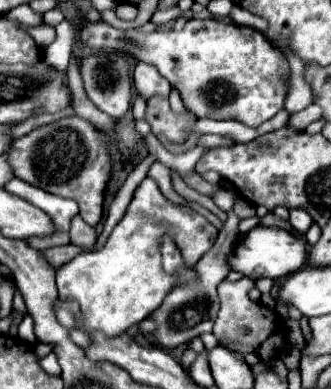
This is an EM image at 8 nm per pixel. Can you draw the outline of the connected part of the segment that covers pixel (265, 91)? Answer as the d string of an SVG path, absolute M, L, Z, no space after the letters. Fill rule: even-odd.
M188 20L182 32L176 30L154 30L150 34L138 30L118 30L106 22L84 22L80 28L80 40L94 50L118 50L132 54L140 62L154 64L158 72L180 90L182 102L186 110L196 114L198 118L212 118L212 120L236 120L246 126L260 126L262 122L270 120L278 110L284 108L284 100L290 88L290 66L284 54L268 42L268 38L254 28L236 26L236 24L222 24L218 20Z

